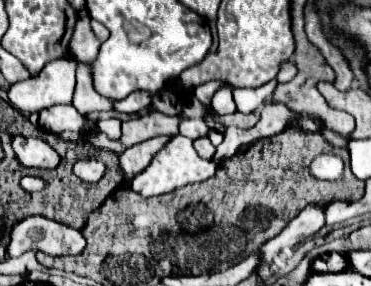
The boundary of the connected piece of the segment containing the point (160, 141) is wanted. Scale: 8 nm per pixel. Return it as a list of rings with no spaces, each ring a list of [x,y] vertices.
[[[158,136],[152,139],[146,140],[146,142],[140,142],[140,144],[134,144],[132,148],[124,150],[120,154],[120,170],[122,170],[122,178],[126,182],[130,182],[134,176],[138,176],[140,172],[144,172],[154,155],[159,152],[164,145],[170,140],[168,136]]]

